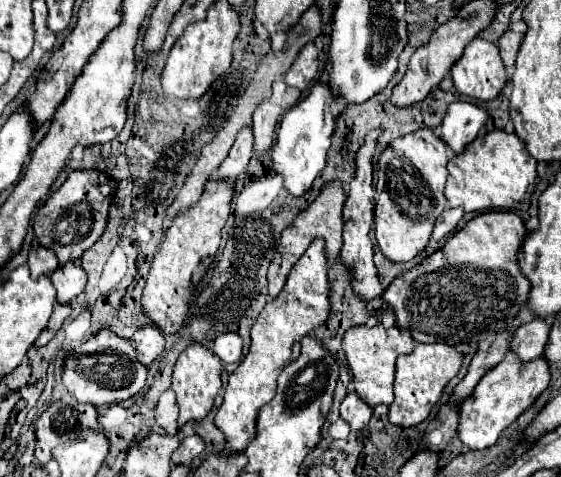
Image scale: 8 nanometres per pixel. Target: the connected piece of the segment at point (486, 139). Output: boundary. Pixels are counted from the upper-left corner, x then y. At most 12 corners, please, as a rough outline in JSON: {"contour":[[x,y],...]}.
{"contour":[[481,134],[449,160],[433,238],[465,212],[523,210],[537,160],[517,134]]}

